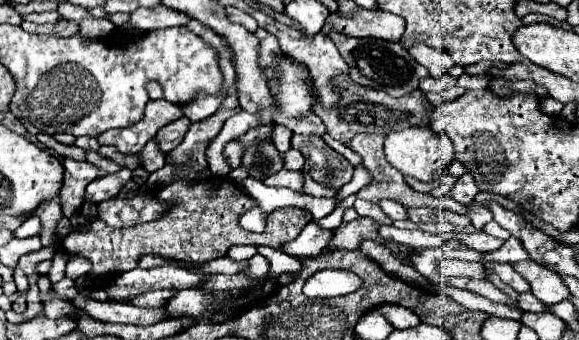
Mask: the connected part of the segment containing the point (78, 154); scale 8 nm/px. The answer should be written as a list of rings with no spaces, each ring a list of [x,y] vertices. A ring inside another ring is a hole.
[[[38,135],[38,141],[40,141],[42,145],[46,145],[50,151],[54,151],[54,153],[56,153],[58,157],[62,157],[62,159],[70,157],[70,159],[76,159],[76,161],[84,161],[84,157],[86,157],[86,151],[84,151],[84,149],[80,149],[80,147],[76,147],[76,145],[62,145],[62,143],[54,141],[54,137]]]

